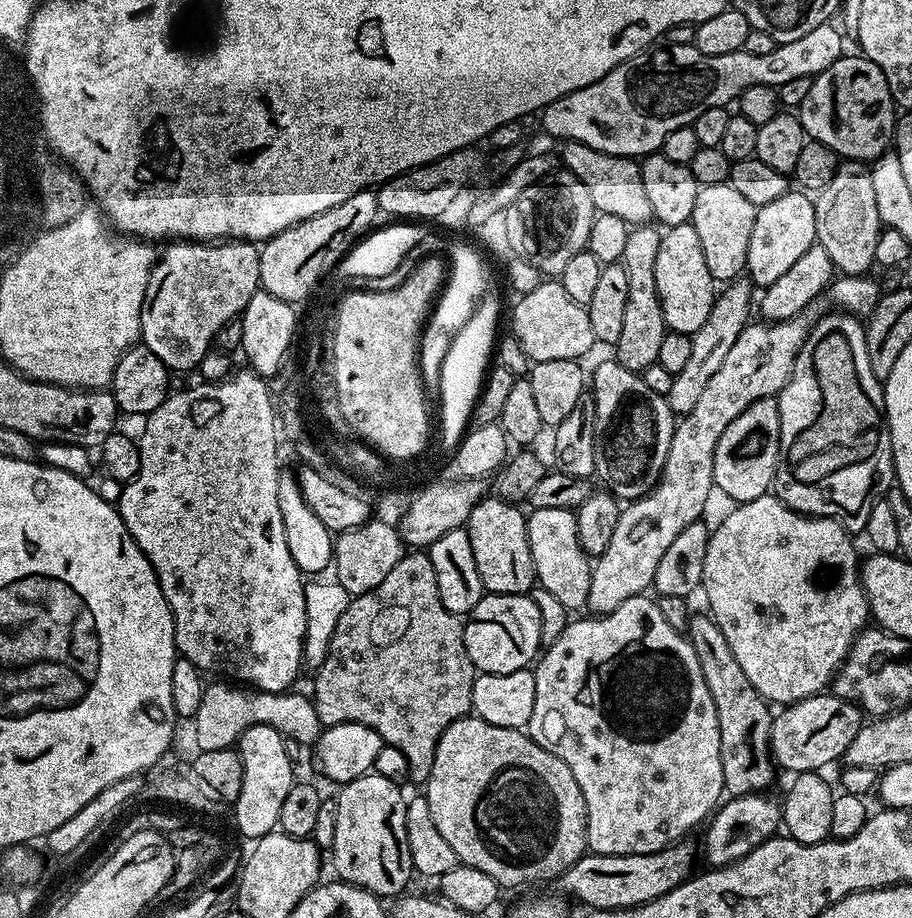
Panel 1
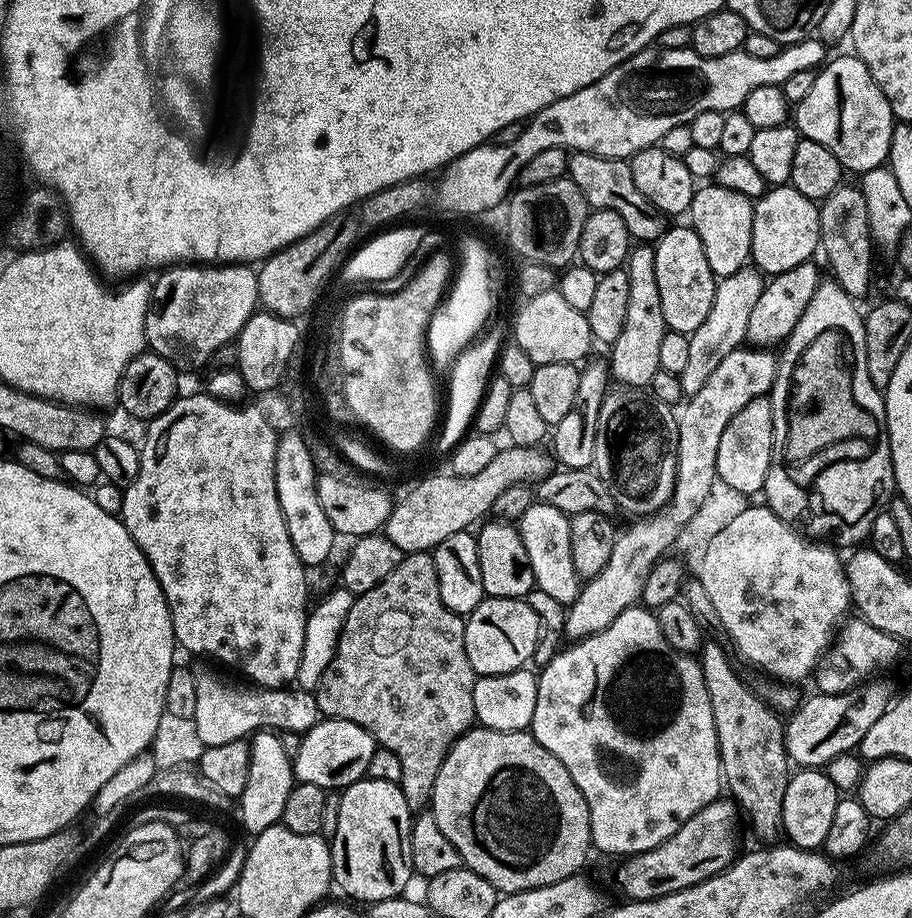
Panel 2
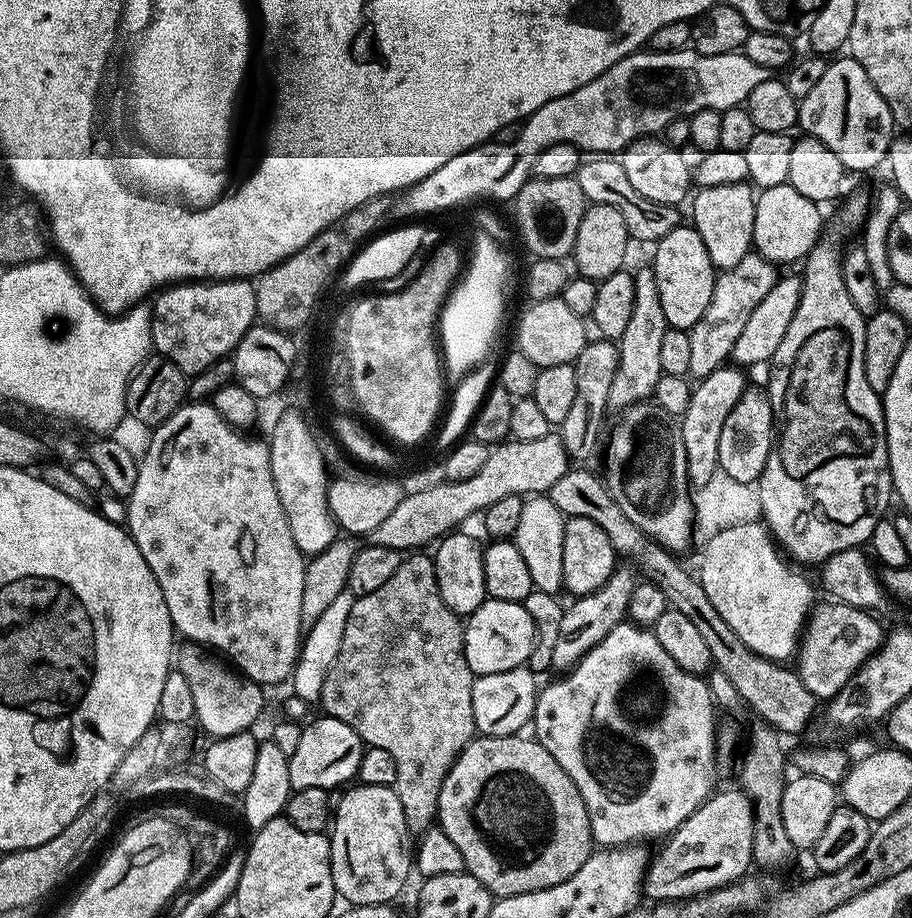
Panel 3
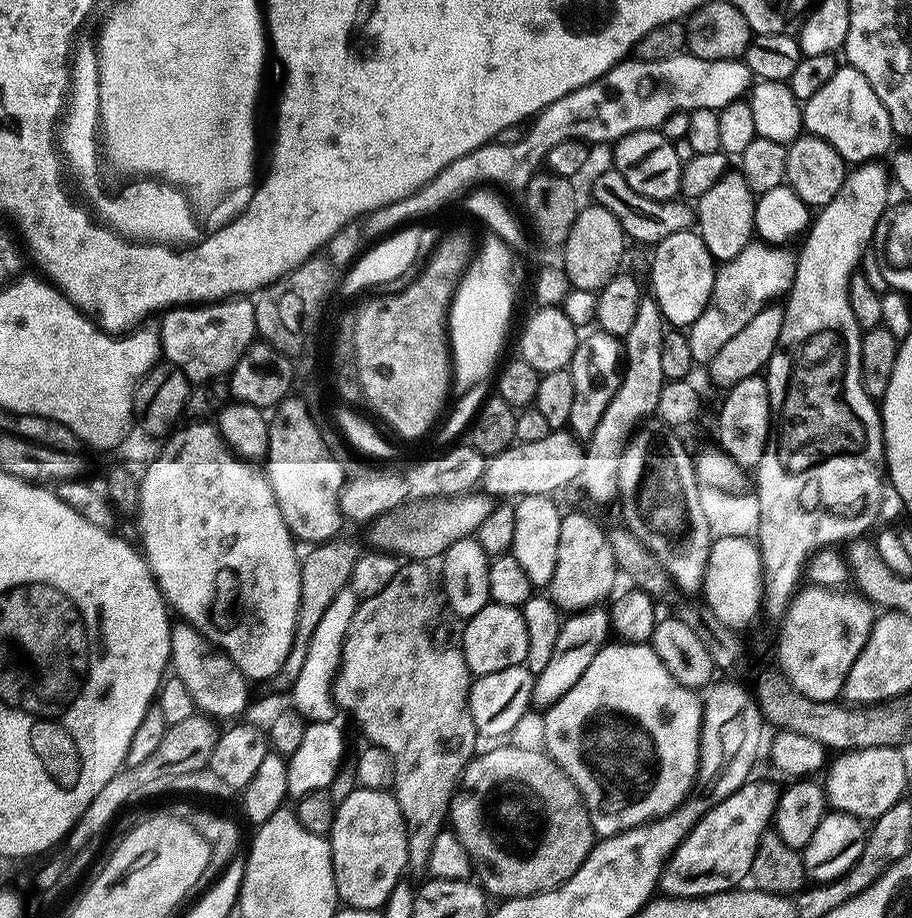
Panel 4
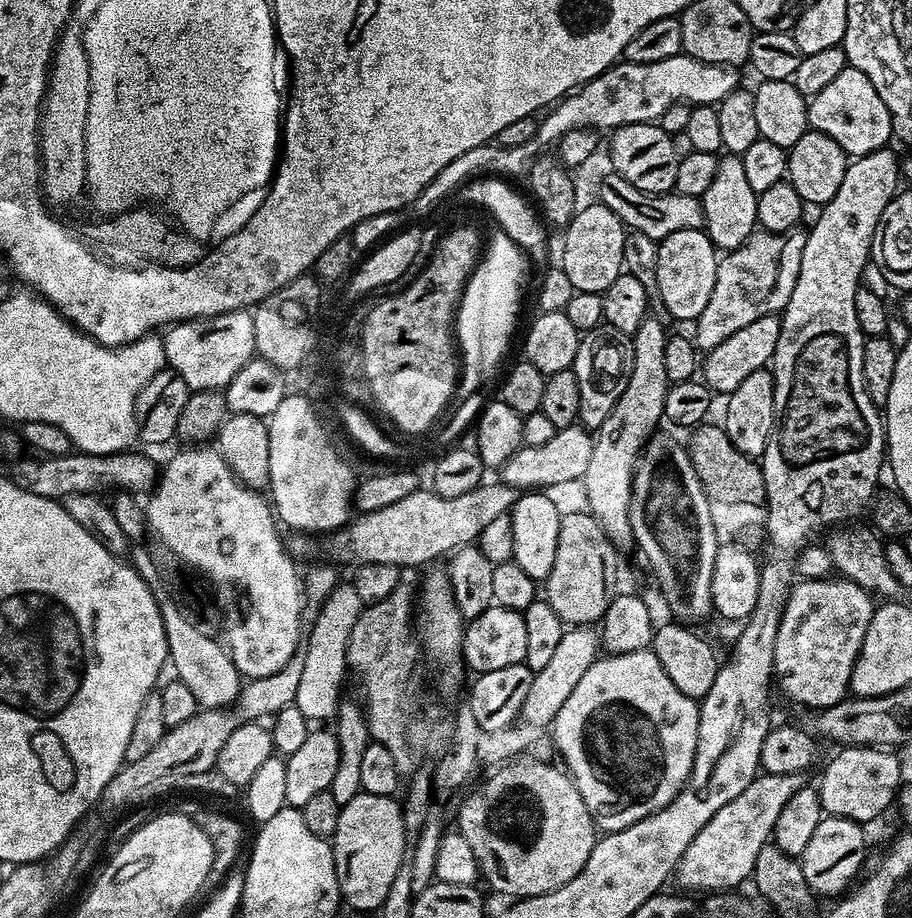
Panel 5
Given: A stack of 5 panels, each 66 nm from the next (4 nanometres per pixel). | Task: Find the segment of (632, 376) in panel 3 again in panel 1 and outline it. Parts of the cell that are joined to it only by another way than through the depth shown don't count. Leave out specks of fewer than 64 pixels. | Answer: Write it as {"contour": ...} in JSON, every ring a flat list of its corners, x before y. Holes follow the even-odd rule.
{"contour":[[652,226,633,227,618,261,626,270,626,310,622,313,622,335,614,346,614,359,637,374,656,363,666,331,658,298,658,282,654,282,654,262,658,262,661,238,661,233,655,230]]}

